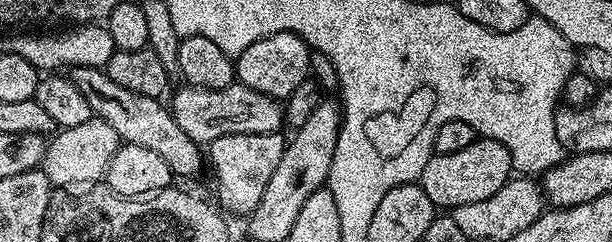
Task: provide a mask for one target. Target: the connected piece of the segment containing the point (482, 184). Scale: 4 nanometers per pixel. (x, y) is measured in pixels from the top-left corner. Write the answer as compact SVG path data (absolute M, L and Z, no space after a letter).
M477 139L463 151L454 151L454 155L436 153L432 156L426 163L418 184L424 188L433 205L451 211L462 207L462 203L478 203L482 199L490 199L490 195L502 188L513 173L510 151L506 151L502 143Z

